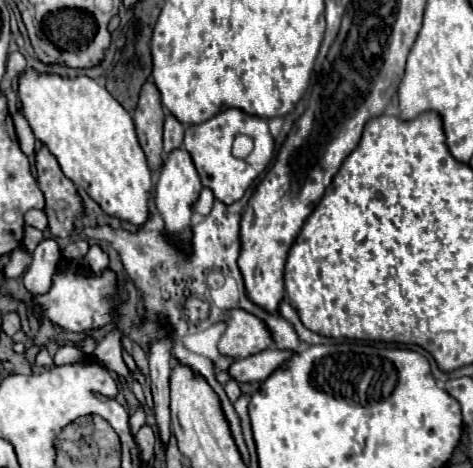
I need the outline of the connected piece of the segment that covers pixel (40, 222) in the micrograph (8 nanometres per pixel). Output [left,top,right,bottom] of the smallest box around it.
[25,210,47,230]

